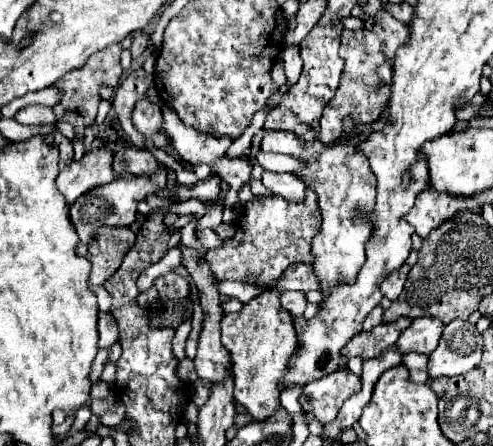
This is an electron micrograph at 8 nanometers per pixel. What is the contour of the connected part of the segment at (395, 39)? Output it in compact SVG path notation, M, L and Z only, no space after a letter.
M380 12L376 16L376 22L370 20L366 24L368 30L358 30L358 32L342 32L342 46L340 46L340 58L346 62L344 72L342 72L342 82L336 90L336 96L332 102L326 106L324 116L320 120L320 134L318 140L328 144L342 134L342 124L348 118L352 124L370 124L374 122L382 106L390 98L390 76L394 76L394 52L406 42L408 36L408 26L404 22L394 20L390 14Z

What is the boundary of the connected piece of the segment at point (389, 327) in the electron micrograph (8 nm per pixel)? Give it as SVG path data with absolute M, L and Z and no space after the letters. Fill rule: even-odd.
M400 318L392 324L380 324L376 328L372 328L370 332L360 332L356 334L344 348L342 352L342 360L340 360L340 368L344 368L348 364L350 358L360 356L362 360L370 360L370 358L378 358L386 348L394 346L400 332L410 324L408 318Z

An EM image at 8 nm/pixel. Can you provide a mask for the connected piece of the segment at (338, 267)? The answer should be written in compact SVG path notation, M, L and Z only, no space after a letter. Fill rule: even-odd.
M262 128L262 152L280 152L280 154L292 154L296 158L302 158L308 162L308 166L298 168L294 174L306 182L310 190L318 194L318 206L322 212L322 228L312 240L312 268L320 282L322 296L330 296L330 290L342 284L354 284L358 278L358 272L364 264L364 252L366 252L366 240L370 240L372 224L370 214L376 204L376 180L374 172L370 172L366 156L358 154L354 148L358 140L352 140L348 144L340 144L334 148L322 146L318 140L306 142L294 136L288 130L268 130Z

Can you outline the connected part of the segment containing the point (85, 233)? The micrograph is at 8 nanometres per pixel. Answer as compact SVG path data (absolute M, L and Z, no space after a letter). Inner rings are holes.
M160 170L154 176L136 176L136 178L116 178L110 184L98 186L90 192L86 192L84 196L80 196L72 206L70 206L70 220L74 224L74 230L78 234L78 238L84 244L90 244L90 240L94 240L96 232L104 226L130 226L136 220L136 212L138 212L138 202L144 200L146 194L156 192L160 186L166 184L166 172Z

